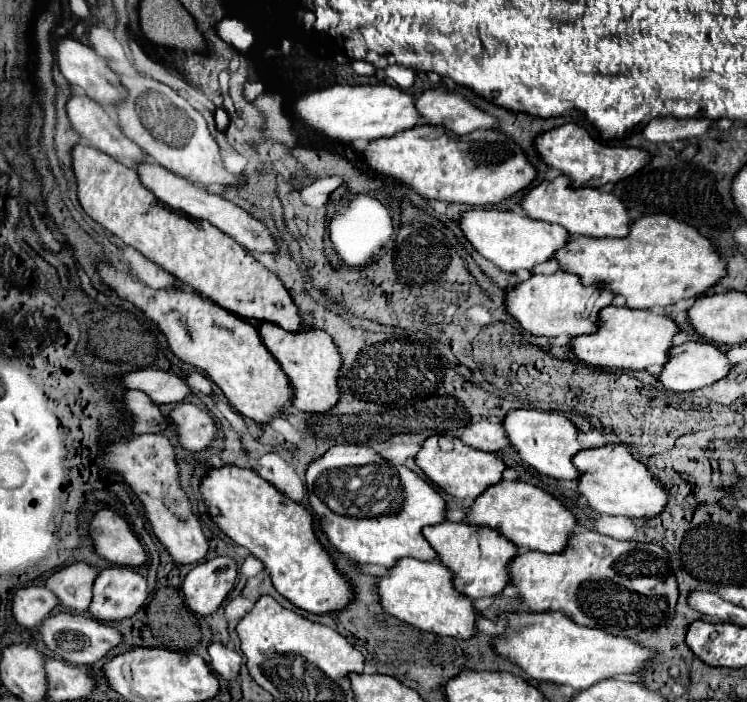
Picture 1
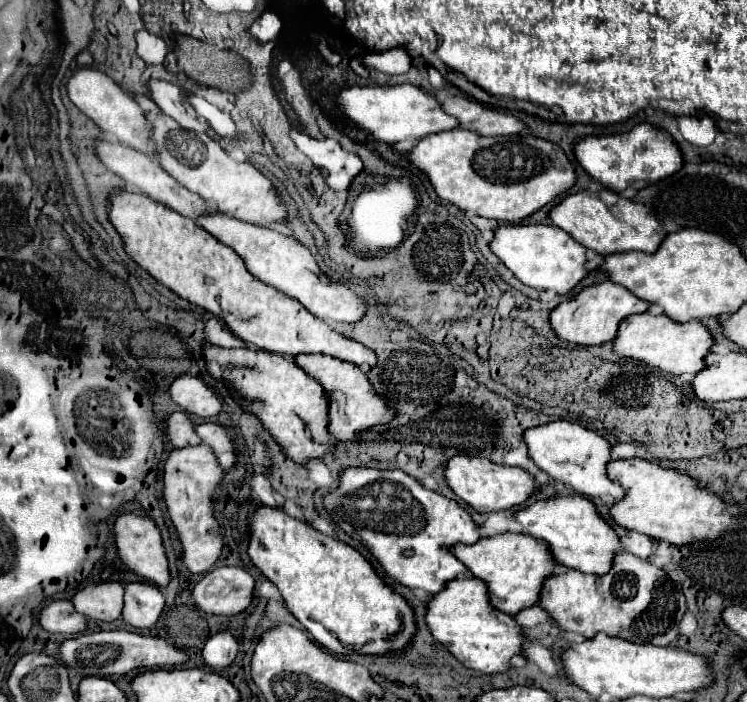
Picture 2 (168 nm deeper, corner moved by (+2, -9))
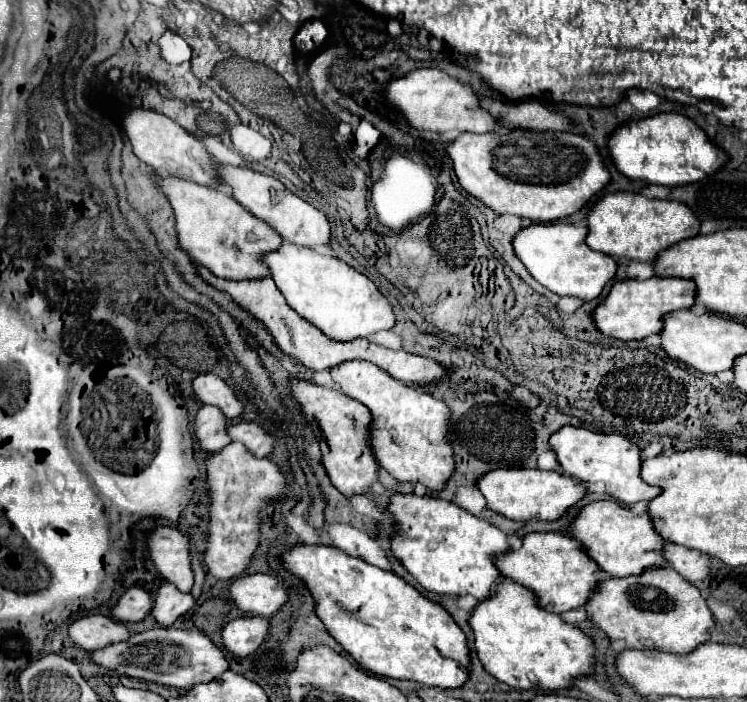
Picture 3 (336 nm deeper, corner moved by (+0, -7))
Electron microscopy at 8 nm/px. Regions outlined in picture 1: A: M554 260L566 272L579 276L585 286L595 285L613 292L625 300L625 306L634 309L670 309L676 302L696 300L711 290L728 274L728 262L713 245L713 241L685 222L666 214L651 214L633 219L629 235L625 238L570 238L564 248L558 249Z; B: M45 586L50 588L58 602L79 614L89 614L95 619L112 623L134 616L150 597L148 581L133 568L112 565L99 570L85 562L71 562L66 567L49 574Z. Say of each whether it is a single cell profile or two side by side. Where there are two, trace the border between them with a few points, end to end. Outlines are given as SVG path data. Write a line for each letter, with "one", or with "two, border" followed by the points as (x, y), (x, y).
A: one
B: two, border (100, 570), (92, 583), (92, 599), (88, 605), (87, 613)

